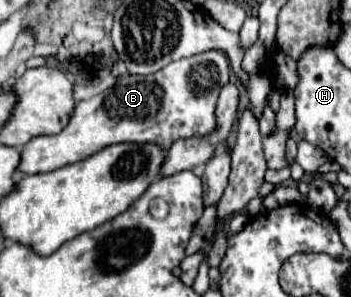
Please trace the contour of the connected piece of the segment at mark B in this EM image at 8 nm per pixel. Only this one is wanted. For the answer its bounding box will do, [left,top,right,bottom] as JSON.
[18,51,230,175]

